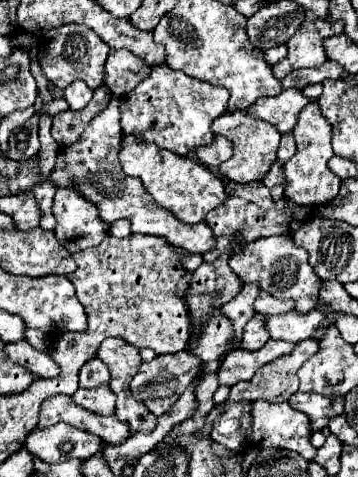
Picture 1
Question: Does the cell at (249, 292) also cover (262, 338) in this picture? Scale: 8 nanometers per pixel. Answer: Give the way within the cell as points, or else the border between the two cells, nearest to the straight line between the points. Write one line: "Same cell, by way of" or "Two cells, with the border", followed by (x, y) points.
Two cells, with the border (240, 346), (240, 343), (242, 341), (243, 329), (246, 327), (246, 324), (251, 319), (253, 319), (253, 317), (257, 313)

